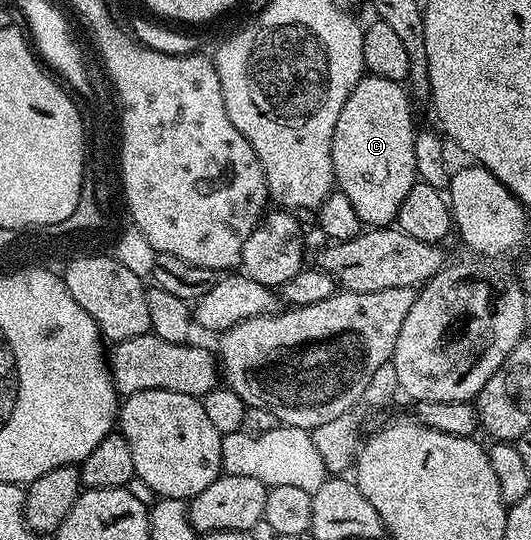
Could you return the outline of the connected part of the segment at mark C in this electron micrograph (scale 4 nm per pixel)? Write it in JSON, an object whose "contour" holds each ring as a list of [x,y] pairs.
{"contour":[[[369,74],[355,84],[351,96],[347,96],[347,104],[343,104],[343,112],[339,112],[339,120],[335,120],[335,136],[331,140],[333,181],[336,189],[351,200],[355,212],[359,212],[359,220],[366,227],[388,227],[396,219],[403,200],[407,200],[407,192],[411,192],[413,183],[418,181],[413,139],[415,125],[409,104],[410,91],[402,83]]]}

